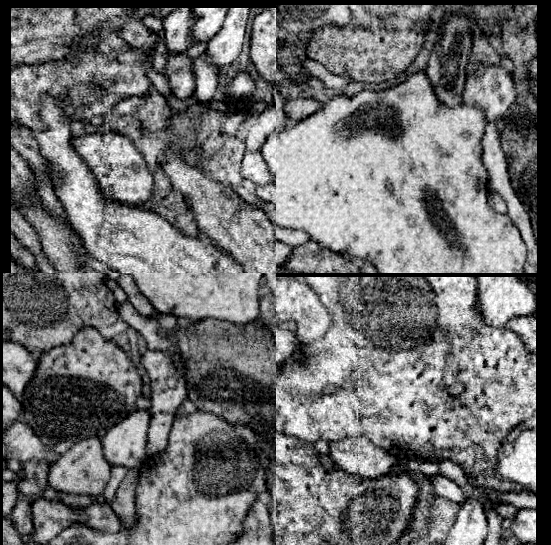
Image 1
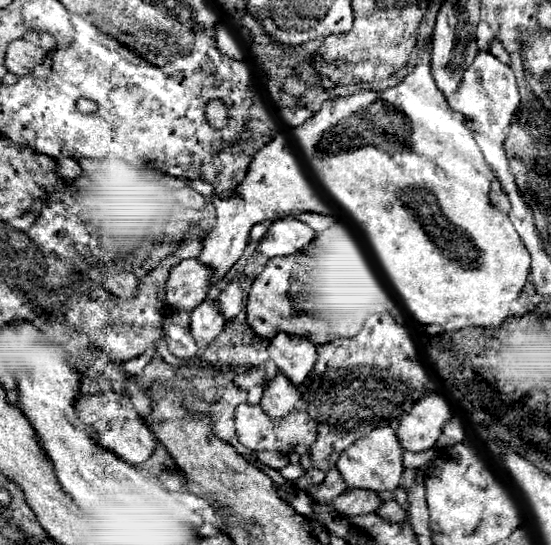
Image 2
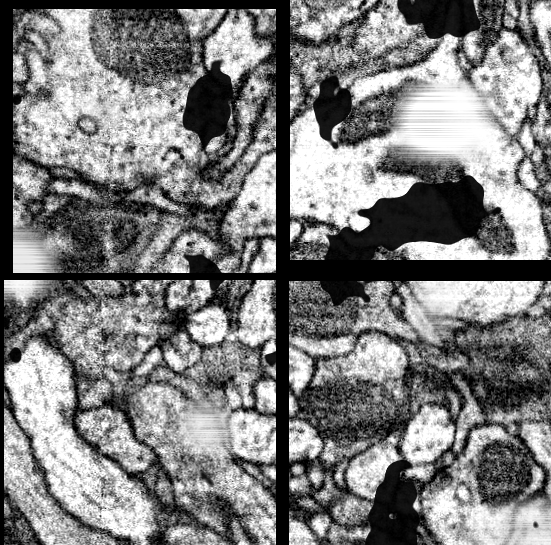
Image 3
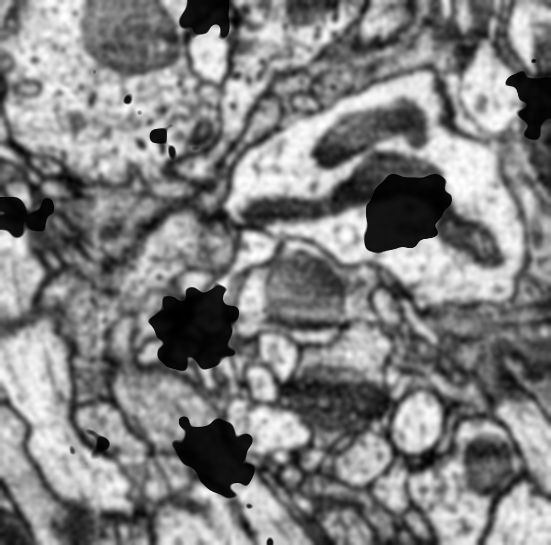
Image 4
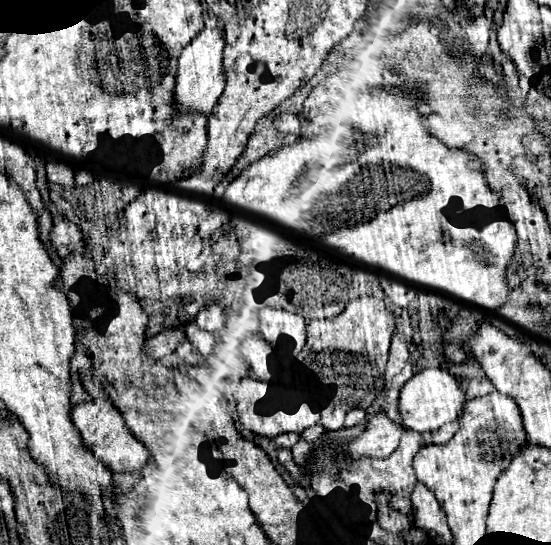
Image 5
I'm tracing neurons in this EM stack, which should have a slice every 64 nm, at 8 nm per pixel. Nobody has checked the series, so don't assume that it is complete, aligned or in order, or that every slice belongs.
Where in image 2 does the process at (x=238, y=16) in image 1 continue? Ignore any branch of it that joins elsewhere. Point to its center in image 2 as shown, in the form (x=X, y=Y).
(x=232, y=299)

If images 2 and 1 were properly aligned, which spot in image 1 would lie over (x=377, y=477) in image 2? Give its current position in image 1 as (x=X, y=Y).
(x=91, y=483)

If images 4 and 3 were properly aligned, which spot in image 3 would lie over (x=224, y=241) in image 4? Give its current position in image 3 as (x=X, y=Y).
(x=236, y=249)

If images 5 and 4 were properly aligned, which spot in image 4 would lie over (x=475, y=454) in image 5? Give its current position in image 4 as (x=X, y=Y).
(x=466, y=475)

